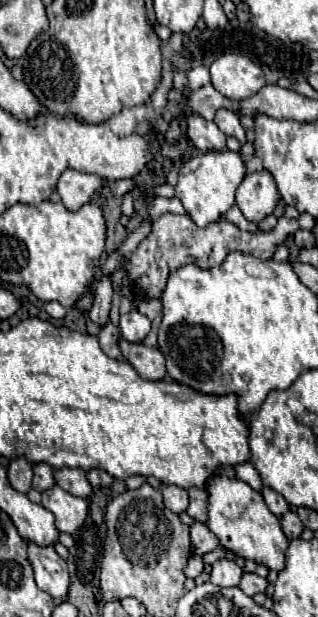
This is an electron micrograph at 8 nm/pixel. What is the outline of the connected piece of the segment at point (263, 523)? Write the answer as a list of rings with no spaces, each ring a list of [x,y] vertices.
[[[212,474],[204,484],[204,490],[208,492],[208,526],[222,540],[224,548],[280,572],[288,538],[284,536],[278,518],[262,504],[262,494],[252,490],[246,482],[228,478],[226,474]]]

